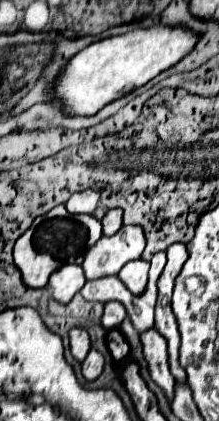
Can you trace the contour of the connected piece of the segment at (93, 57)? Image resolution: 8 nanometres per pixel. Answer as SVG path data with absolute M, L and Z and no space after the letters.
M162 23L100 39L74 55L64 67L56 85L56 99L62 101L62 107L70 115L94 115L104 105L124 97L126 93L132 93L164 69L176 65L196 47L198 39L200 33L188 29L186 25Z

